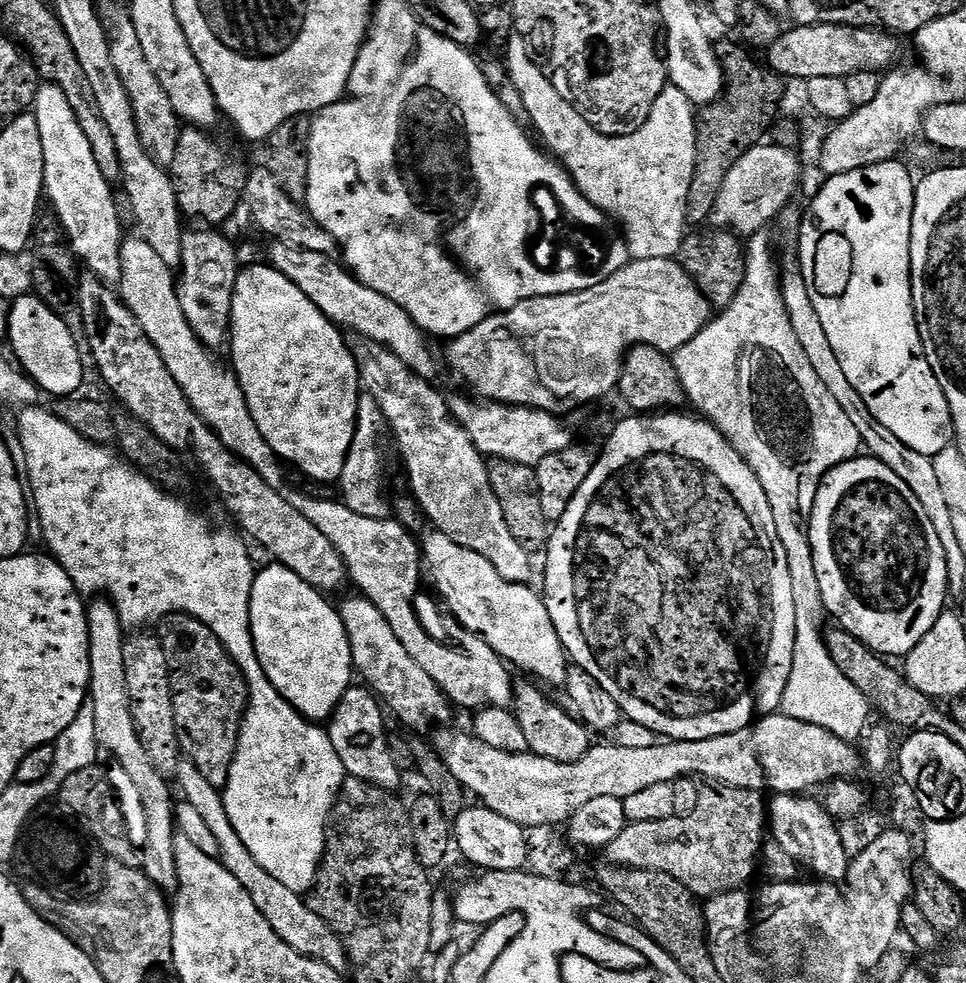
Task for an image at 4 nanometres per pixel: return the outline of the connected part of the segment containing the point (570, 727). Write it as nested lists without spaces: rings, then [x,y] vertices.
[[[520,679],[514,684],[514,711],[518,726],[522,726],[522,734],[526,734],[528,751],[534,756],[550,758],[550,762],[578,762],[578,758],[582,758],[593,747],[593,733],[568,708],[569,713],[554,701],[547,700],[531,679]]]

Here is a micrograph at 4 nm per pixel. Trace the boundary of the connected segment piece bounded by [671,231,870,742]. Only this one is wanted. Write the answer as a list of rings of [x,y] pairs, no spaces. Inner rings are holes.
[[[767,231],[758,232],[747,241],[745,280],[742,282],[741,289],[738,290],[733,304],[724,311],[721,311],[719,315],[716,316],[718,317],[717,320],[716,317],[709,319],[708,325],[706,325],[693,340],[686,342],[686,346],[682,346],[676,352],[671,353],[672,365],[678,374],[678,378],[682,382],[685,397],[690,401],[690,404],[692,400],[693,406],[697,408],[693,409],[695,409],[703,419],[710,421],[710,423],[736,447],[738,454],[744,456],[744,461],[754,470],[758,482],[762,482],[762,490],[766,490],[766,498],[774,510],[774,526],[778,526],[778,538],[782,538],[782,550],[786,550],[786,562],[790,566],[790,586],[794,586],[794,606],[796,607],[794,666],[790,670],[790,682],[786,686],[784,697],[780,703],[783,715],[789,716],[790,718],[798,718],[798,722],[810,722],[814,726],[822,726],[824,730],[830,730],[830,734],[834,734],[838,738],[849,742],[856,742],[856,739],[859,741],[861,737],[865,735],[866,729],[869,727],[868,712],[870,713],[870,705],[868,699],[858,690],[858,686],[854,686],[854,682],[850,682],[850,678],[846,678],[846,674],[842,674],[842,670],[838,670],[838,666],[834,666],[834,658],[830,658],[828,648],[824,645],[824,632],[822,629],[825,627],[824,620],[826,621],[826,613],[824,603],[822,602],[822,594],[818,590],[818,574],[814,574],[814,554],[810,546],[810,518],[814,510],[814,498],[818,494],[821,482],[824,481],[824,475],[831,468],[839,466],[839,464],[845,464],[848,460],[857,459],[862,452],[862,443],[857,427],[850,422],[849,415],[846,414],[846,411],[842,410],[841,406],[838,406],[837,399],[830,394],[829,390],[826,390],[826,385],[822,382],[822,379],[818,378],[817,371],[811,366],[810,360],[806,356],[806,351],[802,348],[802,344],[794,332],[794,327],[791,326],[790,314],[787,313],[786,304],[783,301],[783,290],[780,288],[781,273],[778,271],[778,264],[776,268],[775,258],[772,257],[772,240],[768,235],[769,233]]]

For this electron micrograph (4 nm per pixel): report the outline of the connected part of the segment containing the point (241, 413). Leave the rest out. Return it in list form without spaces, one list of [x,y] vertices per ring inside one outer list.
[[[139,234],[125,239],[120,245],[120,261],[122,262],[122,278],[118,285],[118,295],[128,309],[138,318],[138,326],[150,338],[150,342],[162,354],[162,362],[166,362],[166,370],[174,374],[174,382],[186,394],[190,406],[210,426],[210,430],[233,452],[239,460],[244,460],[272,488],[283,489],[285,465],[278,459],[276,452],[262,438],[262,430],[258,430],[258,422],[250,414],[250,406],[246,406],[246,394],[242,394],[242,386],[238,382],[231,367],[219,364],[213,353],[190,330],[190,322],[186,322],[186,314],[182,314],[182,302],[178,302],[176,286],[177,277],[173,269],[162,262],[162,257],[150,247]]]

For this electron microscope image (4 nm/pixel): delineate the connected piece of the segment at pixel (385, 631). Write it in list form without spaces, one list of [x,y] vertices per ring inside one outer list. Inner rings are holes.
[[[353,594],[338,604],[338,611],[342,618],[342,626],[346,626],[346,638],[350,638],[353,669],[358,673],[359,679],[361,676],[364,679],[361,681],[383,701],[387,711],[391,715],[393,712],[408,728],[420,728],[423,726],[424,720],[448,722],[452,712],[454,713],[453,705],[441,692],[439,686],[434,682],[434,678],[430,678],[430,674],[426,674],[426,670],[422,670],[422,666],[418,666],[418,662],[414,662],[414,658],[410,658],[410,654],[406,654],[406,646],[402,646],[402,642],[398,642],[394,630],[390,630],[390,622],[386,622],[386,618],[382,618],[382,610],[378,610],[378,606],[374,606],[374,602],[370,602],[364,596]]]

